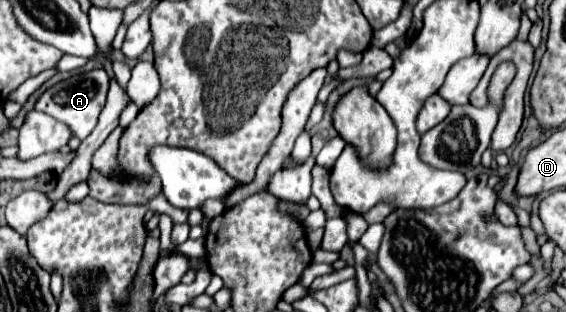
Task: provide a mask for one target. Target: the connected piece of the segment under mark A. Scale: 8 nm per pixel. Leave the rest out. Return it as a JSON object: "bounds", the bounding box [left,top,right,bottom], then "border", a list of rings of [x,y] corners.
{"bounds":[36,68,110,138],"border":[[[104,68],[90,70],[90,72],[84,72],[84,74],[76,74],[68,80],[58,82],[50,90],[46,90],[40,96],[40,100],[36,102],[36,110],[40,110],[40,112],[64,122],[66,126],[70,126],[76,138],[86,138],[86,136],[90,136],[94,126],[98,124],[98,116],[104,108],[106,94],[108,94],[108,80],[110,78],[108,78]]]}

